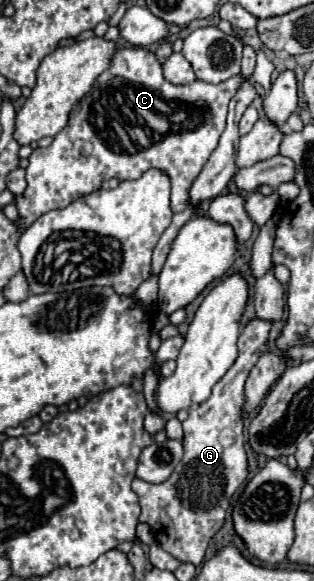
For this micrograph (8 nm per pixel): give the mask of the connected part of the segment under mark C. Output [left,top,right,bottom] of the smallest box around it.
[16,46,256,230]

